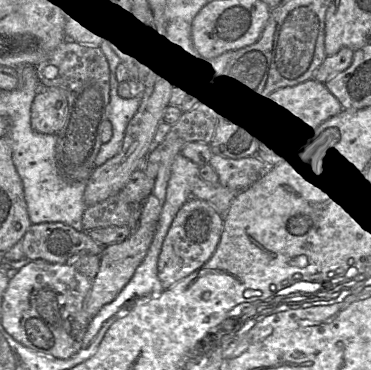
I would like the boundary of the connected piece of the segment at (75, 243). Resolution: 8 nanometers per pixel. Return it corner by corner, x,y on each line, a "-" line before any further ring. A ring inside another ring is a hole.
62,222
32,224
21,240
25,258
64,263
79,253
100,256
105,246
93,240
87,232
78,231

